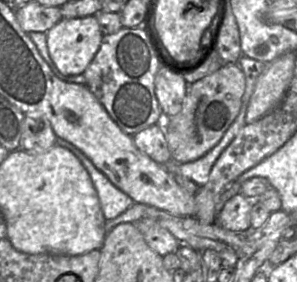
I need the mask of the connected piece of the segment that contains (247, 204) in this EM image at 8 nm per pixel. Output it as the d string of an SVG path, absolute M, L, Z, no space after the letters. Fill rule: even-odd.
M238 193L224 204L217 214L216 223L233 232L249 230L251 229L251 209L252 200Z

